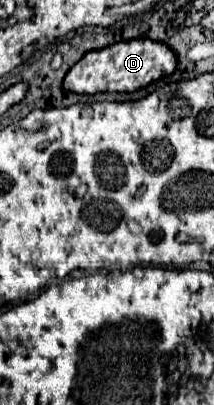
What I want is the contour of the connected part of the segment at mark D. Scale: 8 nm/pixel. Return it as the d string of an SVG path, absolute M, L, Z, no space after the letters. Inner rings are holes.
M131 39L131 41L119 41L105 49L87 51L87 55L75 63L73 69L69 69L63 89L71 93L85 93L95 95L103 91L117 91L117 93L131 93L141 87L147 87L149 83L171 75L177 65L177 55L165 45L151 39Z

